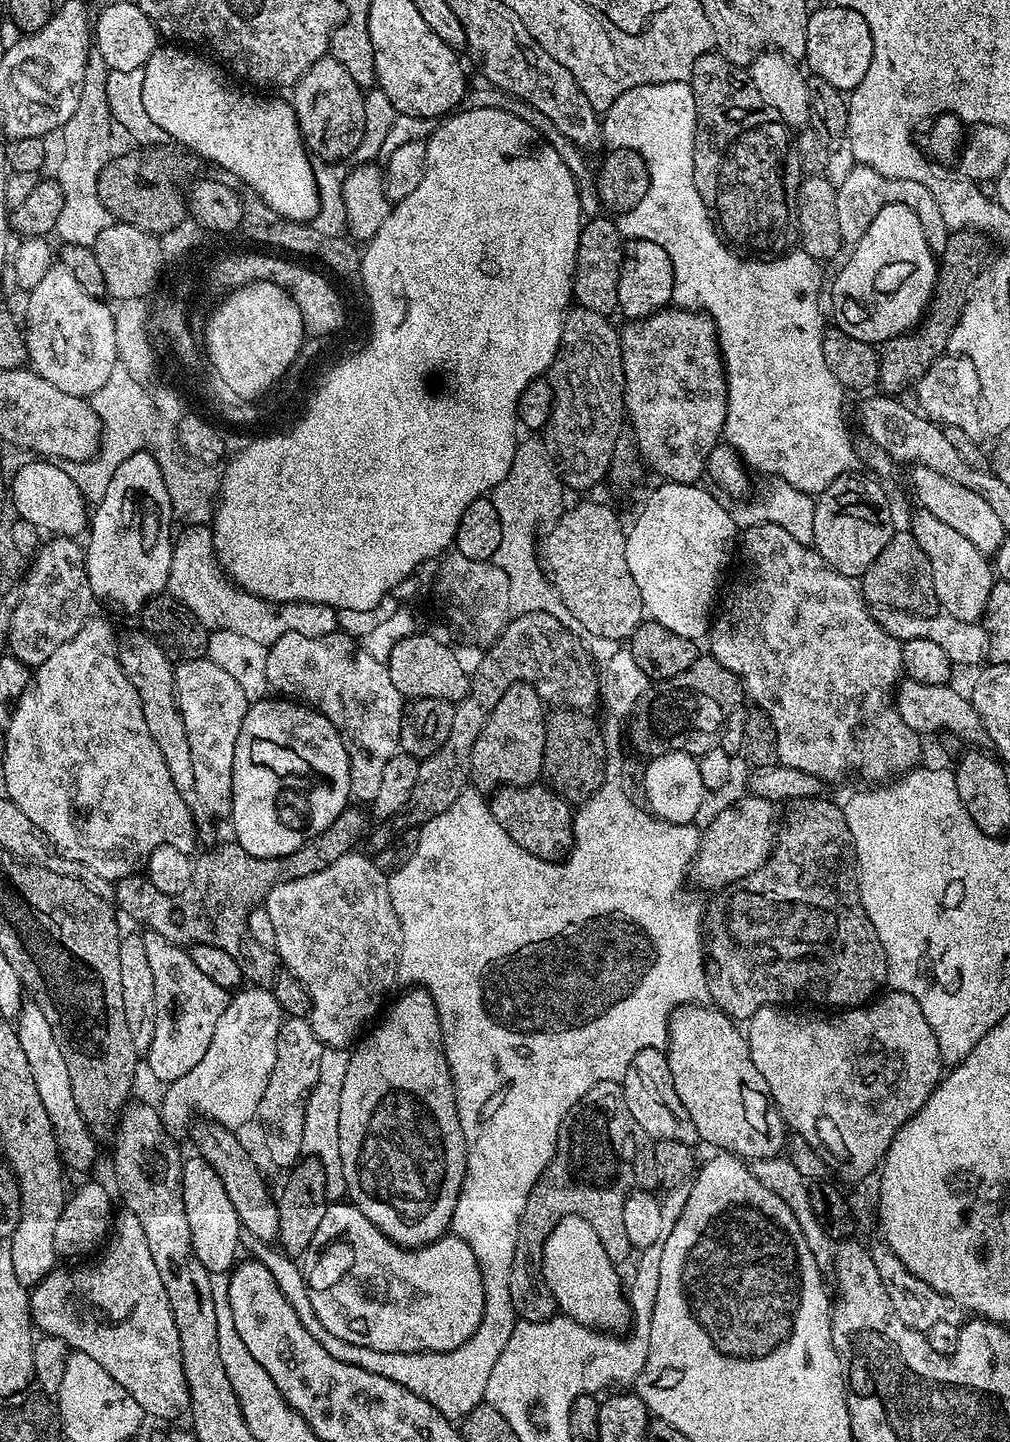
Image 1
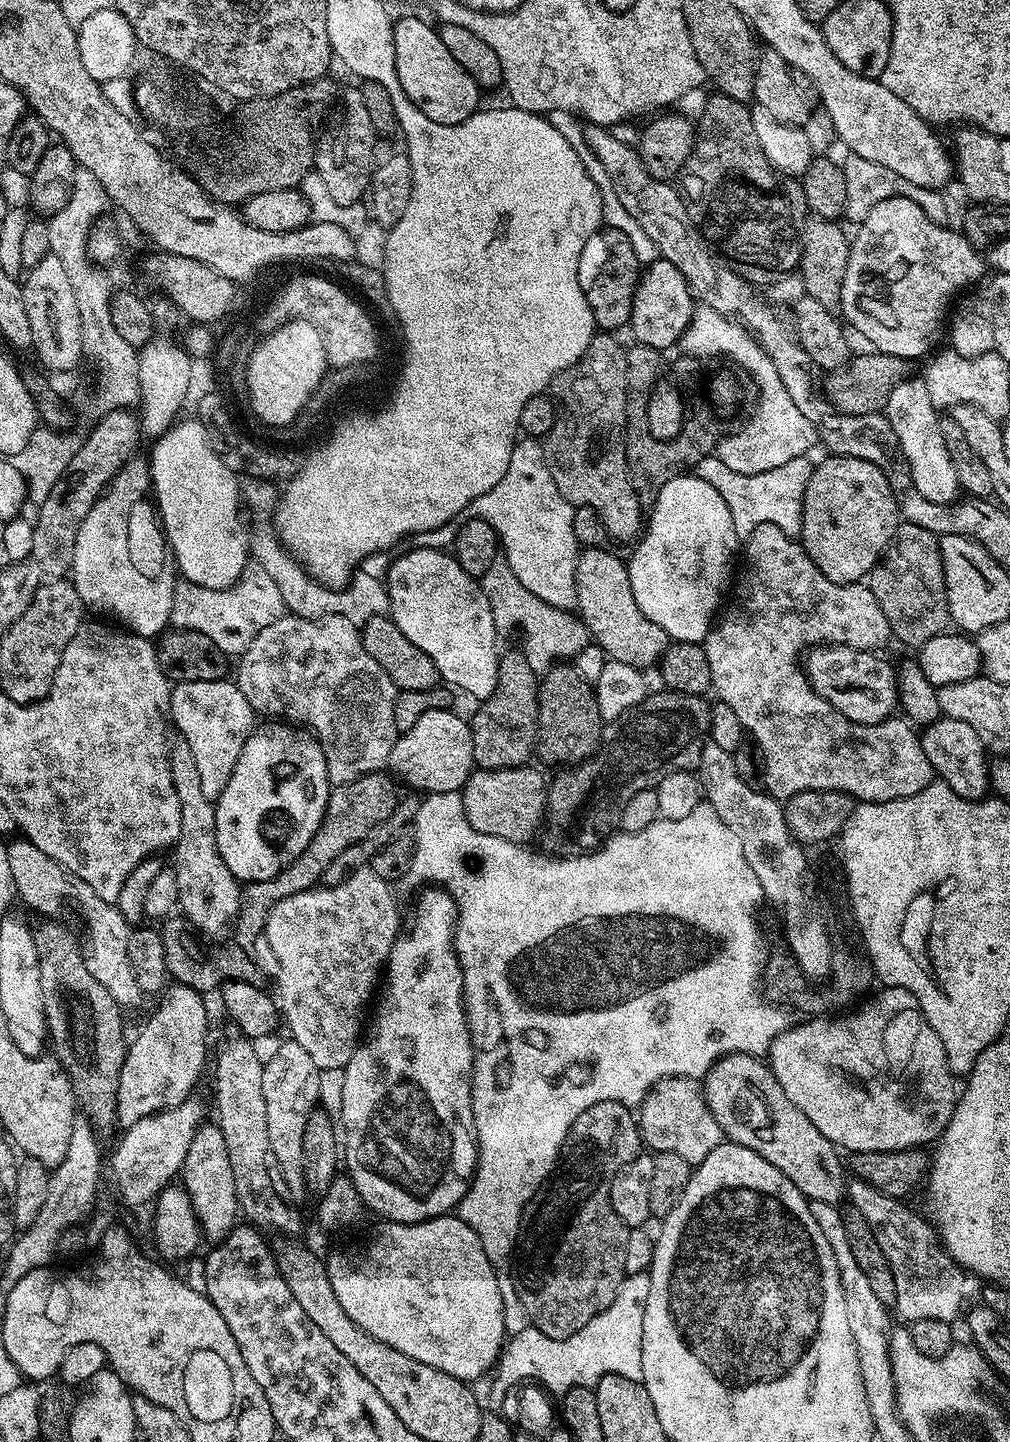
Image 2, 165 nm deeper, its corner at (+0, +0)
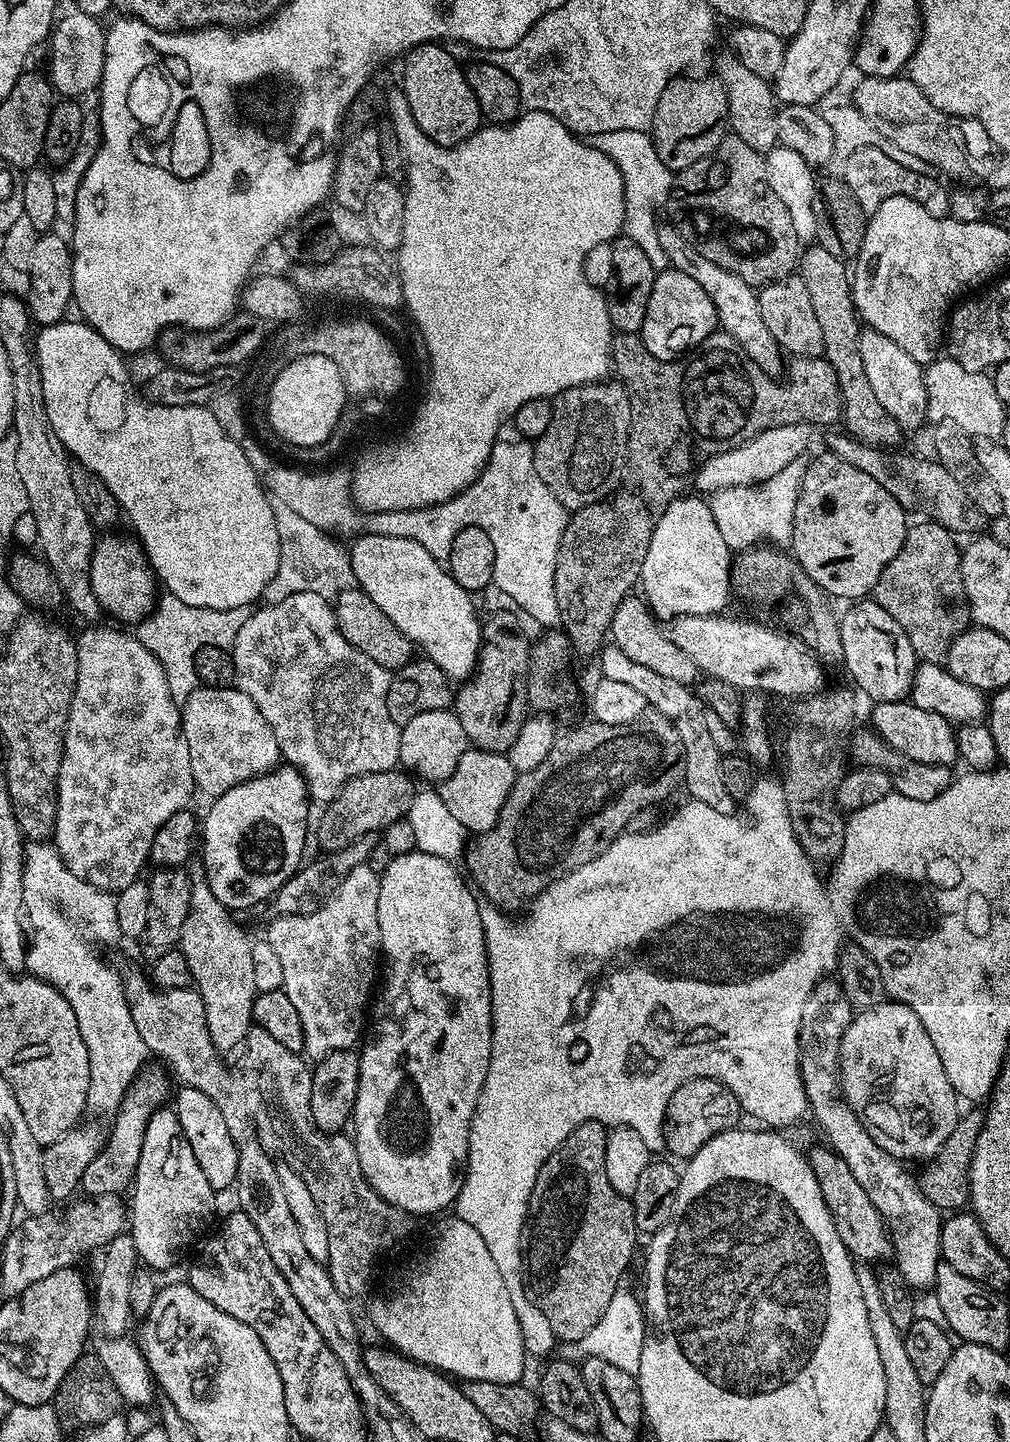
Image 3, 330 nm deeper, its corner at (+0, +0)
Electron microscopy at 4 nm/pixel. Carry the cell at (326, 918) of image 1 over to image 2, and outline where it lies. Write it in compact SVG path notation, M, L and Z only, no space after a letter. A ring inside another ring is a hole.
M365 866L356 872L349 872L348 877L338 886L315 886L298 894L290 894L289 897L282 898L278 903L273 904L268 911L267 919L262 924L262 934L270 942L270 950L274 950L274 958L278 958L278 970L274 977L276 983L275 995L278 997L278 1011L282 1017L283 1023L288 1024L291 1039L298 1042L298 1046L302 1046L302 1050L306 1050L306 1054L310 1054L310 1058L314 1058L314 1066L321 1069L326 1068L343 1068L352 1056L352 1051L356 1049L358 1041L361 1039L360 1019L364 1016L364 1007L368 1004L368 999L372 996L372 991L377 991L378 981L381 979L382 973L385 971L388 963L388 955L394 946L396 937L402 930L402 920L400 924L400 912L396 909L396 896L392 893L393 885L389 881L378 878L378 874L374 874L371 866Z

